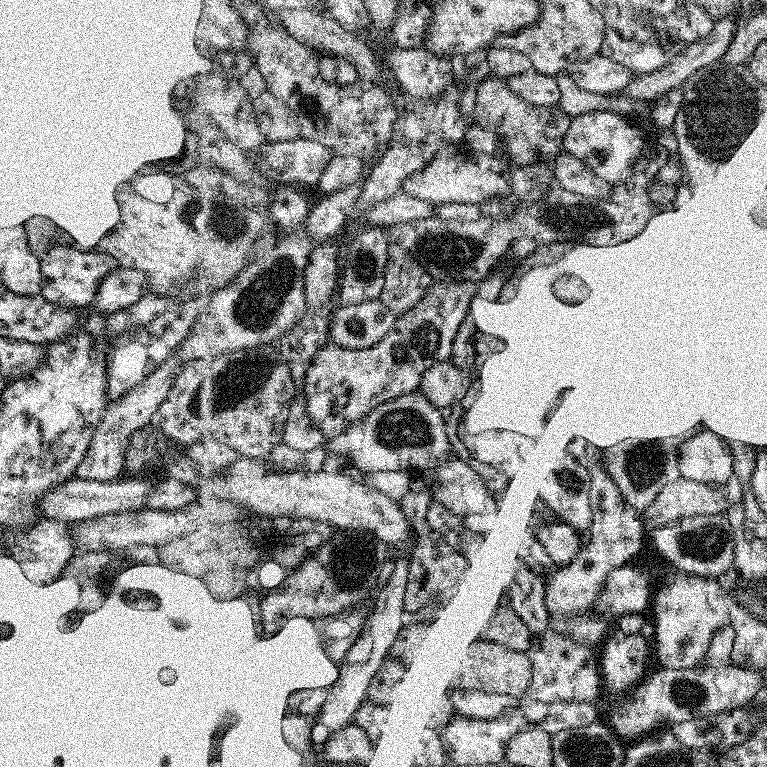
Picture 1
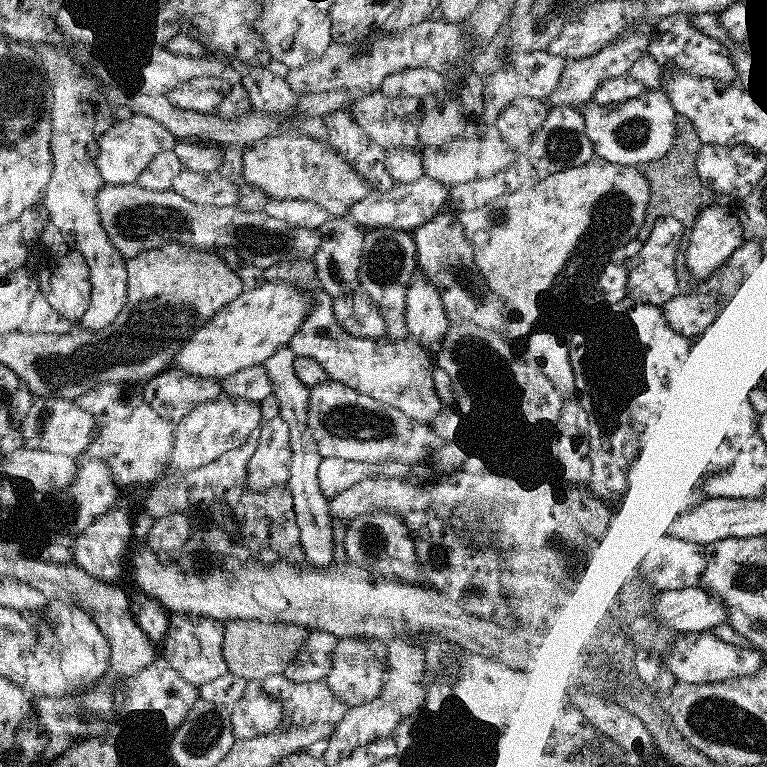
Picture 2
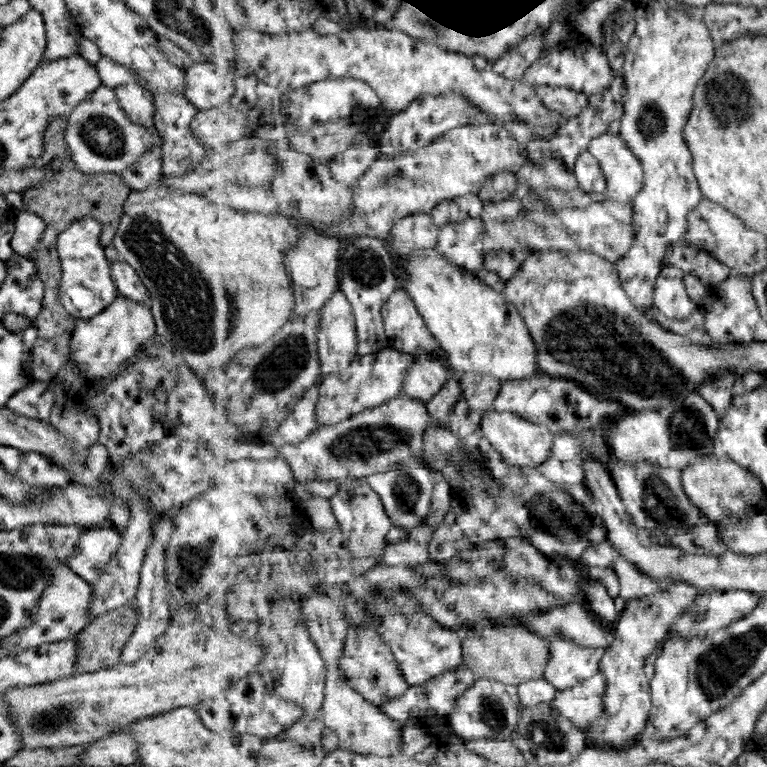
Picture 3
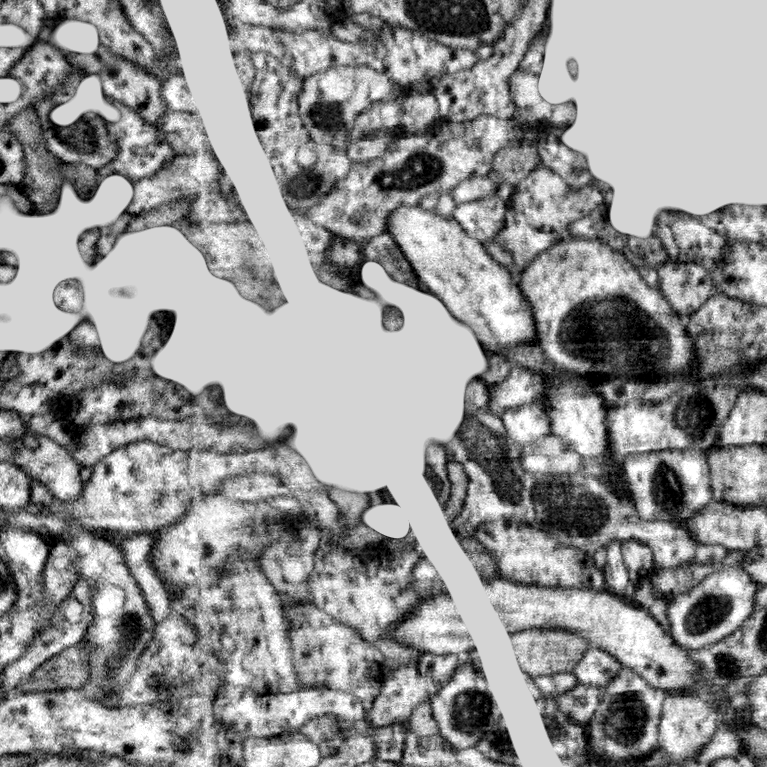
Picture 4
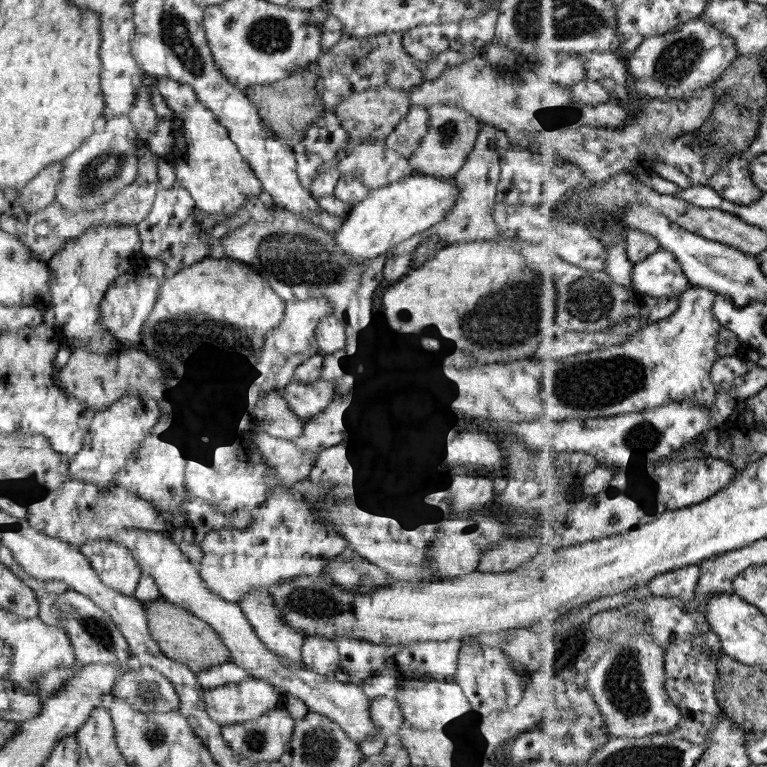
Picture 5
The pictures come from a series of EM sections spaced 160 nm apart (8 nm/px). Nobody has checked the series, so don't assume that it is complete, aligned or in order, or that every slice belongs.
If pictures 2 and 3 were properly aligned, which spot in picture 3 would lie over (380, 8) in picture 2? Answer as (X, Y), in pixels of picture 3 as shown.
(375, 14)

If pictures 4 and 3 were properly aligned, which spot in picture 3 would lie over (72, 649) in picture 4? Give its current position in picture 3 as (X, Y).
(86, 643)

